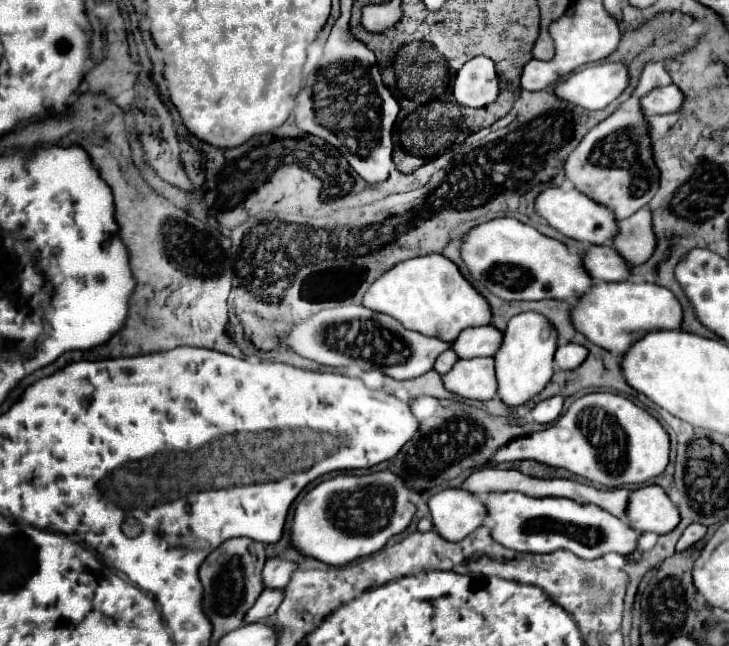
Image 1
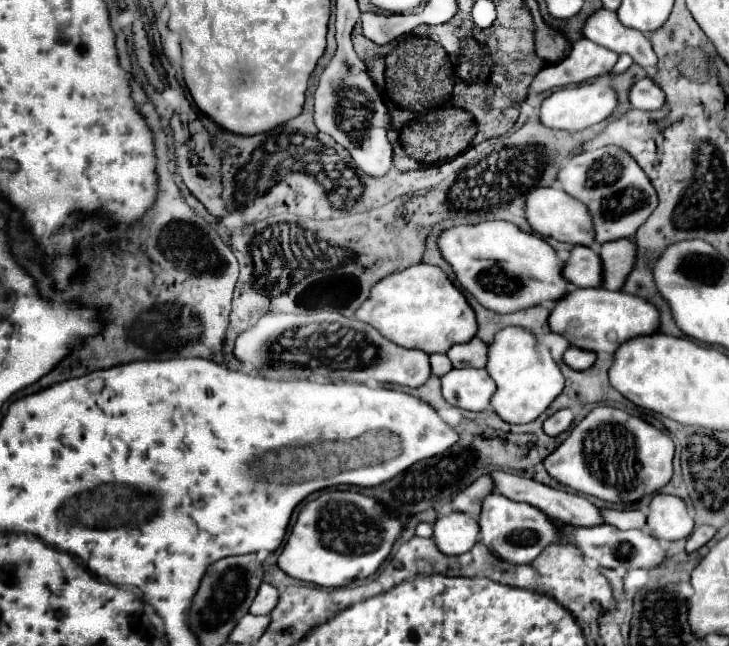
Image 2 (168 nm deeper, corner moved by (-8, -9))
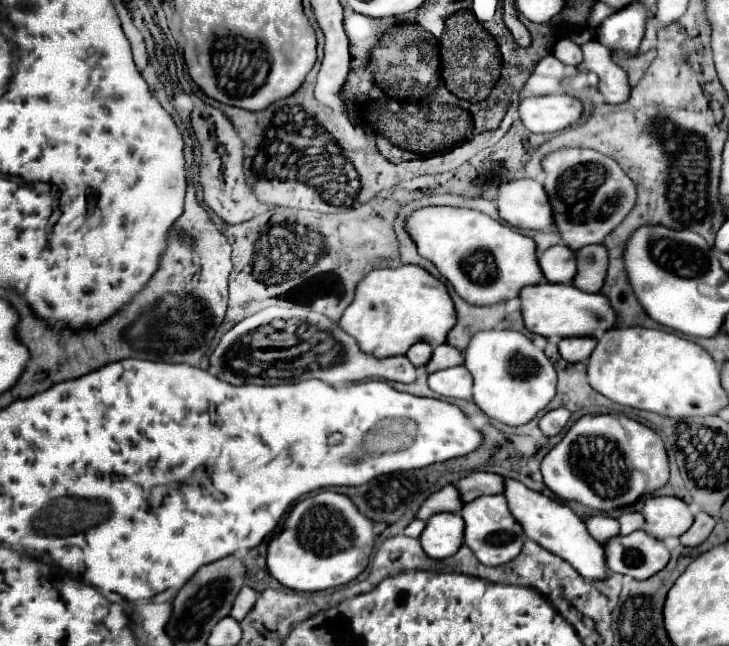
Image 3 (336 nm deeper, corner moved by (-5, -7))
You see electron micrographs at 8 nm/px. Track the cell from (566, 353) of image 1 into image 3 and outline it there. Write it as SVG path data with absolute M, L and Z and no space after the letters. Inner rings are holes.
M561 339L559 341L559 353L567 363L579 363L585 361L591 355L591 349L595 349L597 339Z

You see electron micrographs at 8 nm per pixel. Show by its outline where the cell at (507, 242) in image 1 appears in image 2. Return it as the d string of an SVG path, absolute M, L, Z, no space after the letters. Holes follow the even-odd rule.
M486 221L448 229L440 235L438 247L462 287L468 289L480 305L496 313L516 313L518 309L552 303L574 289L570 281L562 277L564 261L556 251L542 237L526 233L508 221Z

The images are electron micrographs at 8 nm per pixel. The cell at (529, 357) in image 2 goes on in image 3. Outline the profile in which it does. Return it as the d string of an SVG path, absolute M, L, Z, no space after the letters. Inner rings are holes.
M479 331L471 337L463 365L473 375L473 401L491 419L505 425L529 423L555 397L557 373L547 355L517 331Z

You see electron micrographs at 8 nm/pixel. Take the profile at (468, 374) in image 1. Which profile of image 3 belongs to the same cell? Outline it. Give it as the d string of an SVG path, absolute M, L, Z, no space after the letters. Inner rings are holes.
M463 365L431 373L427 385L431 391L435 391L441 397L467 399L467 401L471 399L471 391L473 391L473 379Z

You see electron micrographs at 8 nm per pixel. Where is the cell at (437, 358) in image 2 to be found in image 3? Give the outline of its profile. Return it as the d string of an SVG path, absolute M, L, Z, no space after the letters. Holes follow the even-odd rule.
M419 341L419 343L415 343L415 345L409 347L407 359L411 359L411 363L415 363L417 369L421 369L431 359L431 353L433 353L433 347L429 343Z

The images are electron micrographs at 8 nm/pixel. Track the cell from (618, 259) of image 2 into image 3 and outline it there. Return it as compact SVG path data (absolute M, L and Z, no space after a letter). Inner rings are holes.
M589 245L575 251L577 273L573 285L585 293L599 293L607 273L607 251L603 245Z

